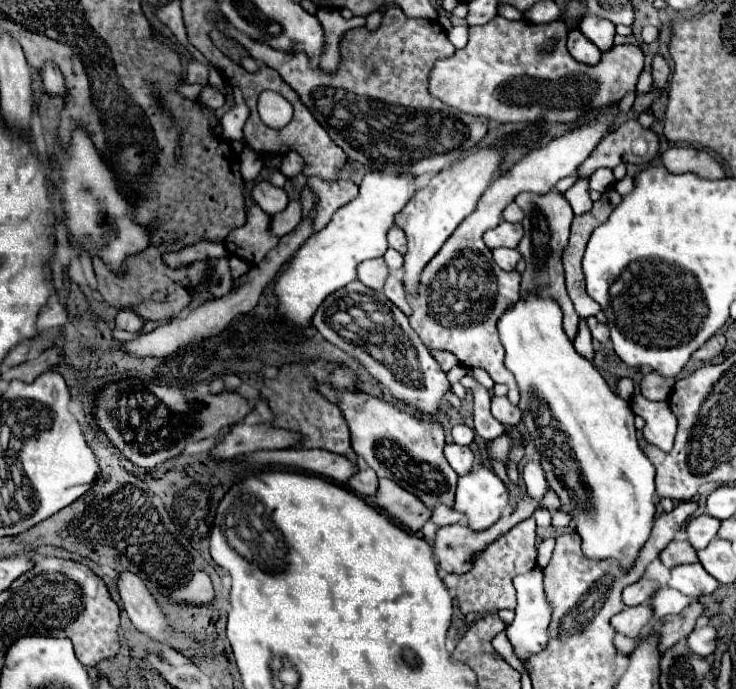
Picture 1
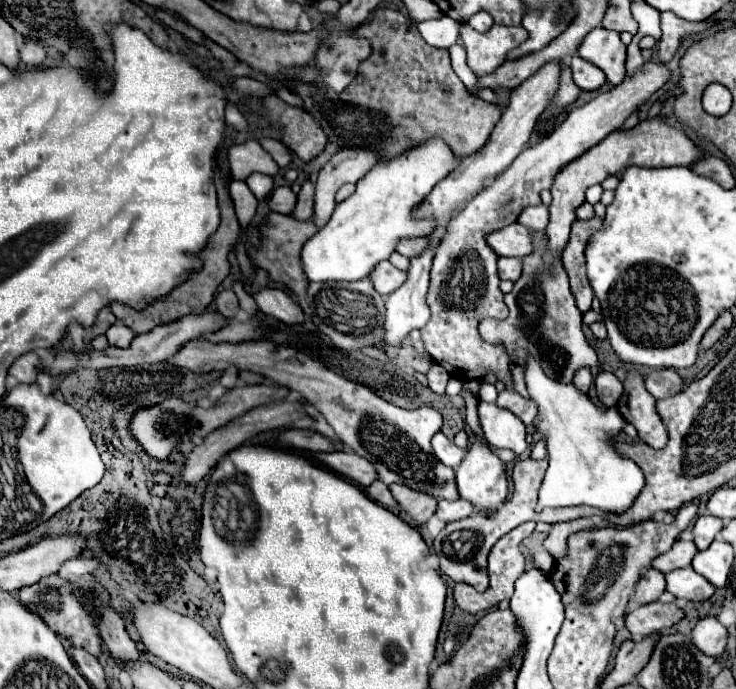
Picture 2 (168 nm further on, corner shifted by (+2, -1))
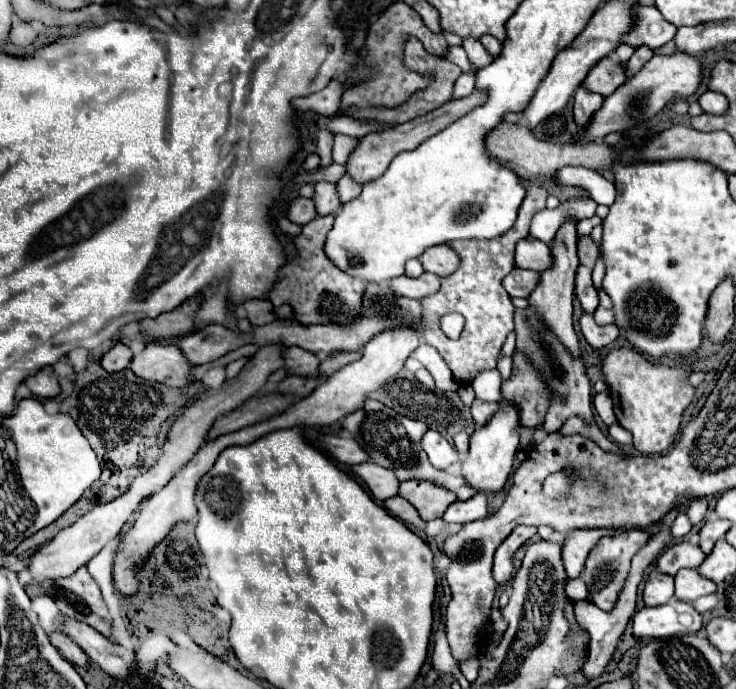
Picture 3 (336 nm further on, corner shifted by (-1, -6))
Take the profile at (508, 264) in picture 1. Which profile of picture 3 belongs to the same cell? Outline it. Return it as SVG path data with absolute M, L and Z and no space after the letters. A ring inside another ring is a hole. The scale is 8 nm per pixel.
M513 268L513 270L503 278L503 288L505 288L511 296L527 298L535 286L537 286L537 272L533 272L533 270Z

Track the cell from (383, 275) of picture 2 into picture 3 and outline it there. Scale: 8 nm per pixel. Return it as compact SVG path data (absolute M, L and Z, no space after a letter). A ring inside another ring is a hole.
M421 274L419 278L409 278L409 276L397 276L389 282L393 294L397 296L405 296L405 298L415 298L415 300L421 300L433 292L437 292L439 288L439 276L435 274Z

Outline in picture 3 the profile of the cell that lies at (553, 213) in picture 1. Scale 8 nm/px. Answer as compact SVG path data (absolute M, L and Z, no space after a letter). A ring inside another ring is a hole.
M533 306L515 310L515 334L517 334L515 350L527 358L527 362L537 370L537 374L541 374L545 386L553 394L553 400L549 404L549 410L547 410L547 416L545 416L545 422L541 428L547 434L551 434L553 430L559 430L561 424L569 416L581 416L583 420L591 420L593 418L591 384L589 384L589 378L585 372L583 358L581 356L575 358L573 354L569 354L569 350L565 350L563 342L559 342L559 338L549 330L549 326L545 326L545 322L541 322L541 314L537 314L537 310L533 310Z

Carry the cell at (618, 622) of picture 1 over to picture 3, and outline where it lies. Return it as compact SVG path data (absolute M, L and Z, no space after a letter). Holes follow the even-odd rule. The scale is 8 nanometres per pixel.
M671 598L663 606L641 608L633 616L633 634L639 638L669 638L677 634L695 634L703 626L699 612Z

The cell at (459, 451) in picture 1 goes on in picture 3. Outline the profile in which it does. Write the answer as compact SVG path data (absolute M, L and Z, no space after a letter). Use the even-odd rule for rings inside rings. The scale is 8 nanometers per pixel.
M429 430L423 440L421 440L421 446L423 450L427 452L431 464L439 470L447 470L449 466L457 464L459 462L459 454L457 450L435 430Z

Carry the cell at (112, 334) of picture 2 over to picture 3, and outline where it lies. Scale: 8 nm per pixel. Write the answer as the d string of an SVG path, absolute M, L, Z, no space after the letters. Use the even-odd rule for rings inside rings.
M117 342L111 350L107 350L101 358L101 366L107 370L107 372L119 372L123 368L129 366L133 354L129 350L129 346L125 346L123 342Z

